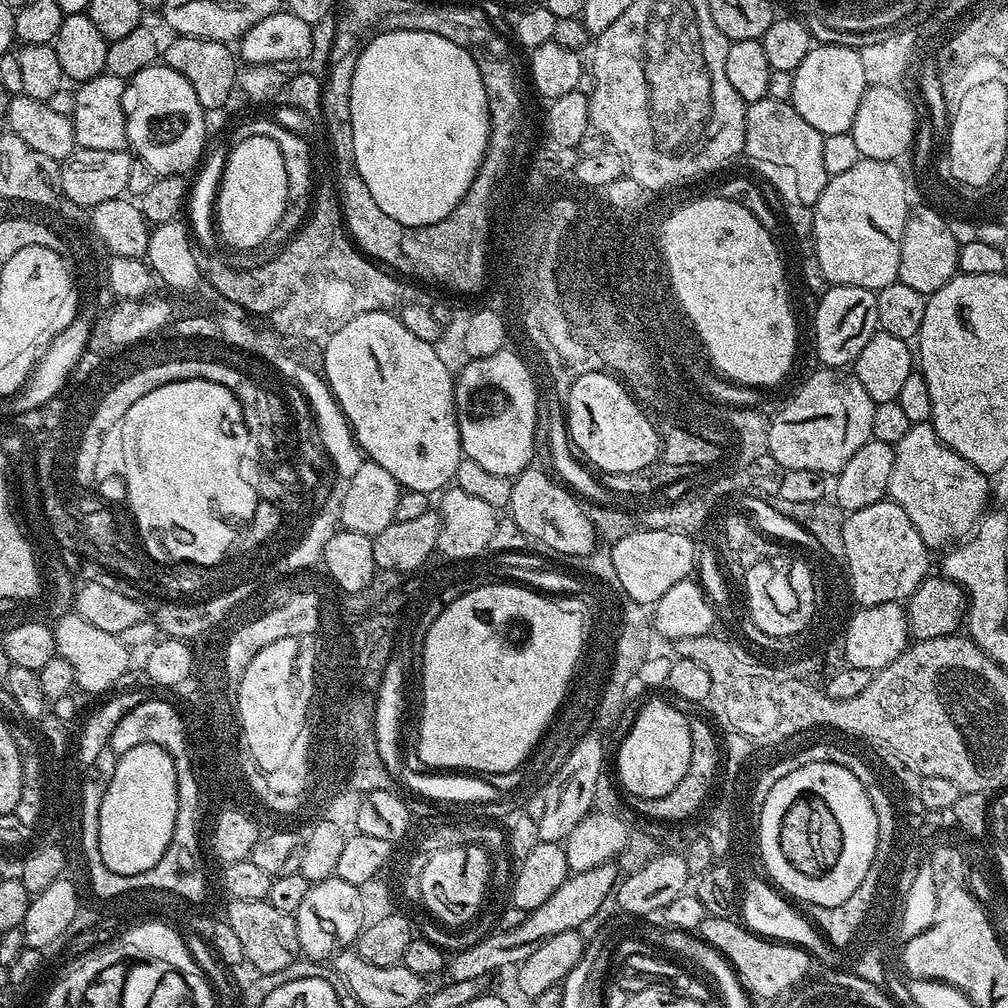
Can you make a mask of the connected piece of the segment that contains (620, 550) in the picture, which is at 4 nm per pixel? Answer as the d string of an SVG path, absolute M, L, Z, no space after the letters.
M645 527L642 532L632 530L611 545L610 559L614 566L614 574L621 584L621 590L629 599L643 606L655 606L678 582L689 579L693 575L692 568L697 567L692 538L682 532L671 532L664 529Z

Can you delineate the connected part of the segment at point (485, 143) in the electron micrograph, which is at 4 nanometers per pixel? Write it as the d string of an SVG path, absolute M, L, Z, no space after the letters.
M423 27L416 30L383 30L372 41L365 43L356 56L356 69L350 86L350 118L353 122L354 162L357 173L366 182L367 189L378 202L382 214L394 218L394 222L404 225L405 228L421 228L430 226L446 214L455 210L460 200L467 193L469 186L479 174L480 163L484 160L484 153L490 145L488 100L486 86L482 86L482 74L463 43L455 44L451 35L441 34L435 30L425 32Z

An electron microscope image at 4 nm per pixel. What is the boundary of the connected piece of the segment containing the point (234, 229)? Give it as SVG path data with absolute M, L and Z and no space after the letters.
M245 136L231 145L220 180L219 195L214 205L218 236L232 248L256 248L267 241L286 210L286 166L282 166L282 150L270 138Z

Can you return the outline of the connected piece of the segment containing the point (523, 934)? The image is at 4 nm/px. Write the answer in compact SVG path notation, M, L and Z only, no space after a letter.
M615 863L603 864L594 866L594 870L571 873L568 880L562 882L562 886L558 886L558 890L554 890L554 894L550 894L550 898L546 898L546 902L542 902L542 906L538 906L534 911L525 915L522 926L514 926L514 930L493 931L493 936L488 936L485 940L480 940L477 944L462 949L453 960L451 957L446 964L447 979L451 982L466 982L470 978L489 977L493 974L492 972L500 972L503 968L510 967L509 969L511 969L513 966L520 965L526 958L530 958L530 954L534 954L537 944L541 944L546 938L554 938L554 934L562 934L566 930L578 930L586 919L598 911L603 903L613 895L618 883L616 867Z

